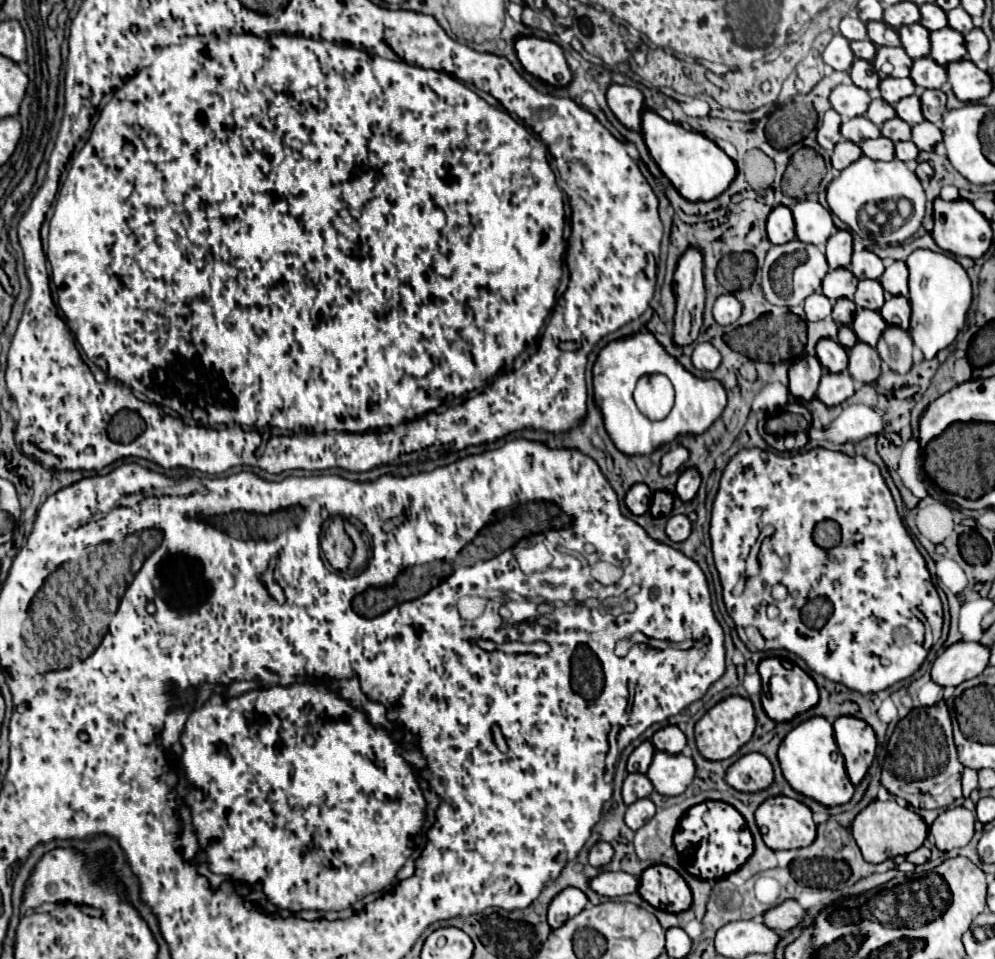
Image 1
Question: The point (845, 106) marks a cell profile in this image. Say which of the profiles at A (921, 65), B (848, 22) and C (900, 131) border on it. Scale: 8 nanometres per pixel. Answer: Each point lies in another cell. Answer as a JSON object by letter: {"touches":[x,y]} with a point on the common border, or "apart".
{"A":"apart","B":"apart","C":"apart"}

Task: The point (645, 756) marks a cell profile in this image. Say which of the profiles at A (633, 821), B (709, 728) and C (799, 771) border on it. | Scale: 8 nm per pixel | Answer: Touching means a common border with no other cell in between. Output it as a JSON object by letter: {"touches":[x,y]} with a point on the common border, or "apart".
{"A":"apart","B":"apart","C":"apart"}

